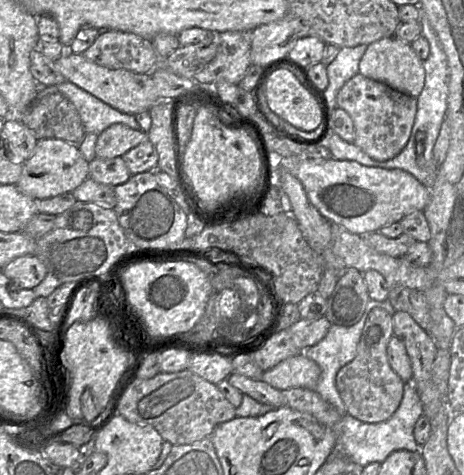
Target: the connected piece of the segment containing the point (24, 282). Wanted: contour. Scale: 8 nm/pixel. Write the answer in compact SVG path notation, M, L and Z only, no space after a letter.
M24 255L10 261L2 273L24 289L33 289L46 277L48 270L36 255Z

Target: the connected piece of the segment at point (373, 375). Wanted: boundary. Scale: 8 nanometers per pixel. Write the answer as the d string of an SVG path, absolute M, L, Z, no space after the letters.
M381 307L371 310L362 331L356 357L337 373L336 386L345 404L346 413L362 422L384 422L401 403L405 382L391 368L387 359L387 346L393 335L392 314Z

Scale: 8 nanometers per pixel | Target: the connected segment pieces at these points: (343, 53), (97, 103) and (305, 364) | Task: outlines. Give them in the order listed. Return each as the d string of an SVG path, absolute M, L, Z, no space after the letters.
M358 45L355 47L343 47L337 57L327 65L327 75L329 79L328 87L323 90L323 95L328 102L330 114L338 108L336 99L342 86L359 73L359 62L365 53L368 45Z
M67 80L61 84L39 87L37 99L53 93L62 94L75 106L87 134L99 135L109 126L118 123L143 132L135 119L135 115L123 113L111 107Z
M299 353L264 371L262 381L278 390L290 388L315 390L320 373L320 367L316 362Z

